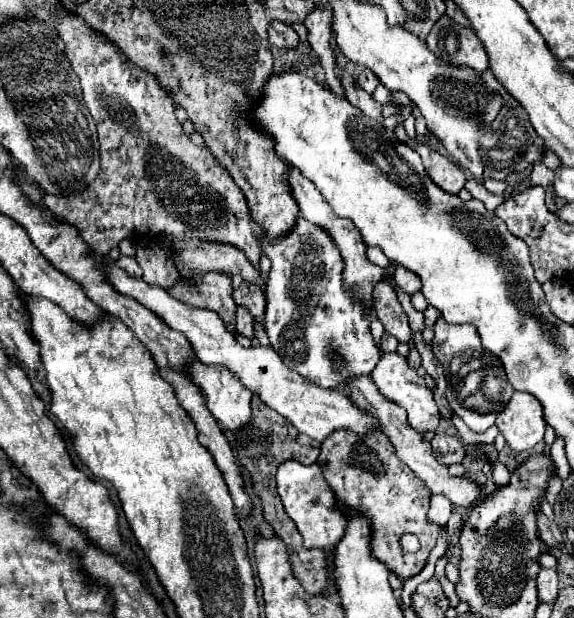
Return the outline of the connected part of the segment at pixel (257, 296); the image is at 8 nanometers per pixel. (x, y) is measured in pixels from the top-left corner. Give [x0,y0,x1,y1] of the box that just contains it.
[233,282,265,320]

